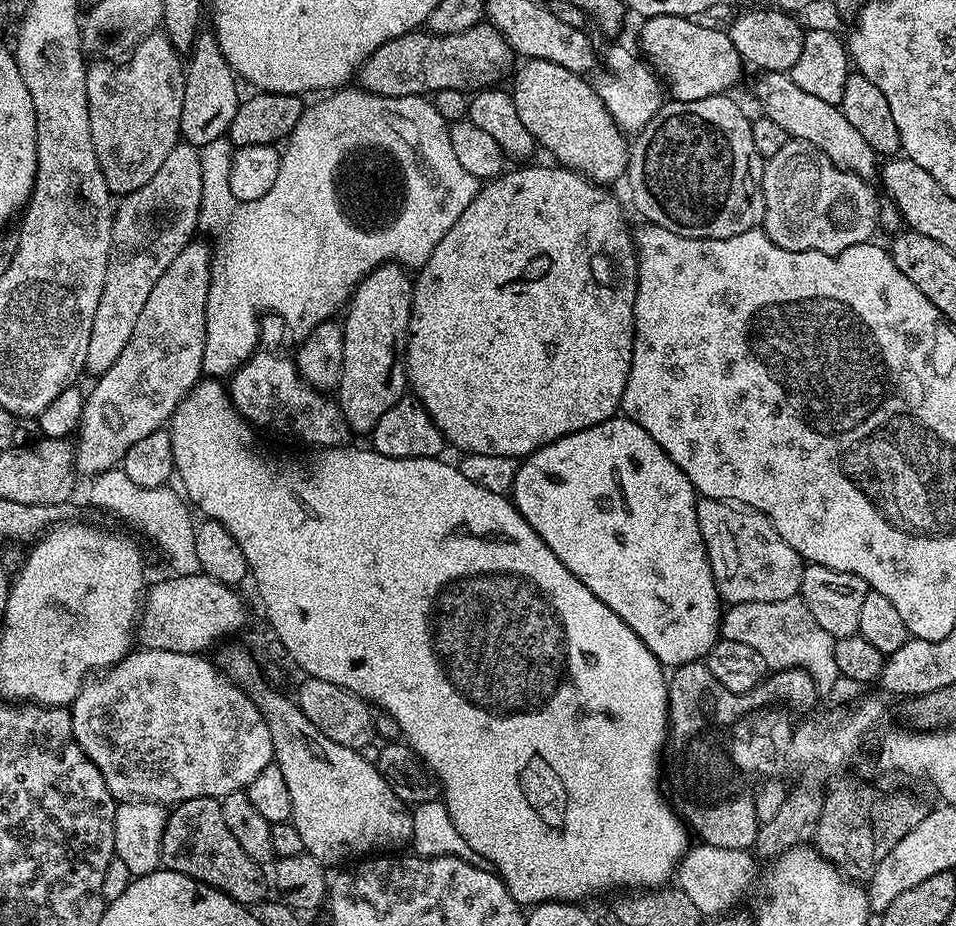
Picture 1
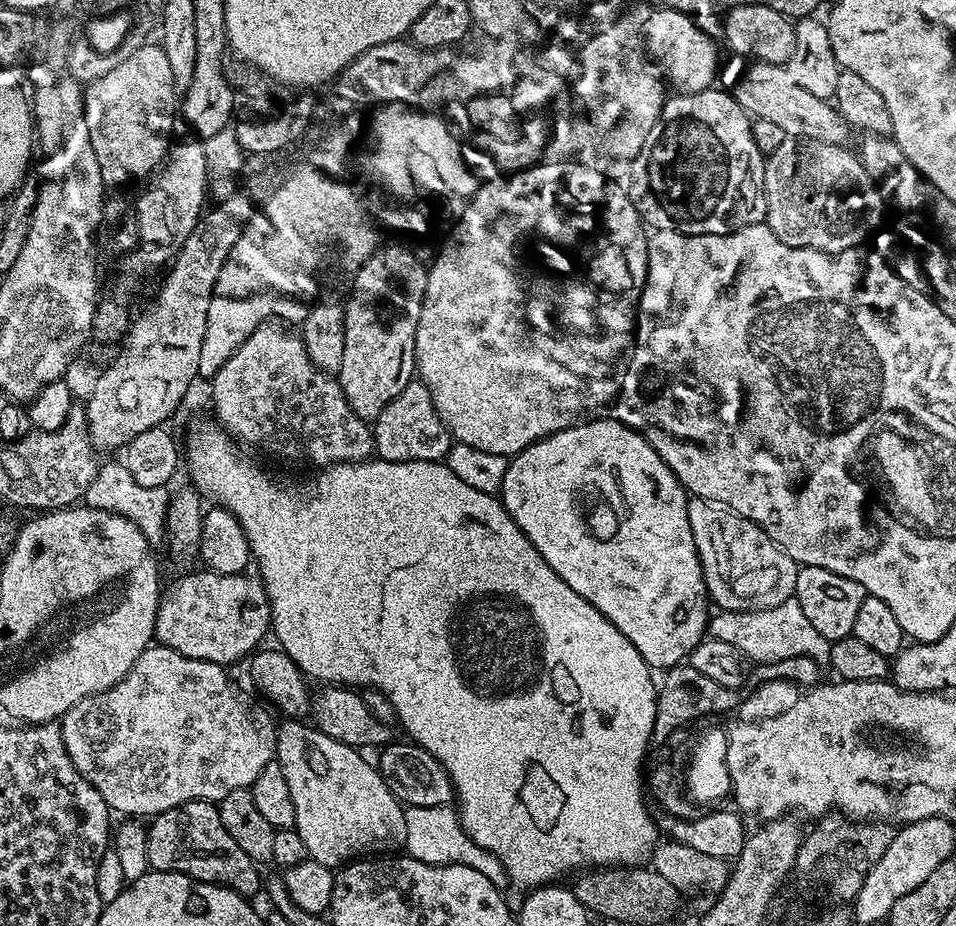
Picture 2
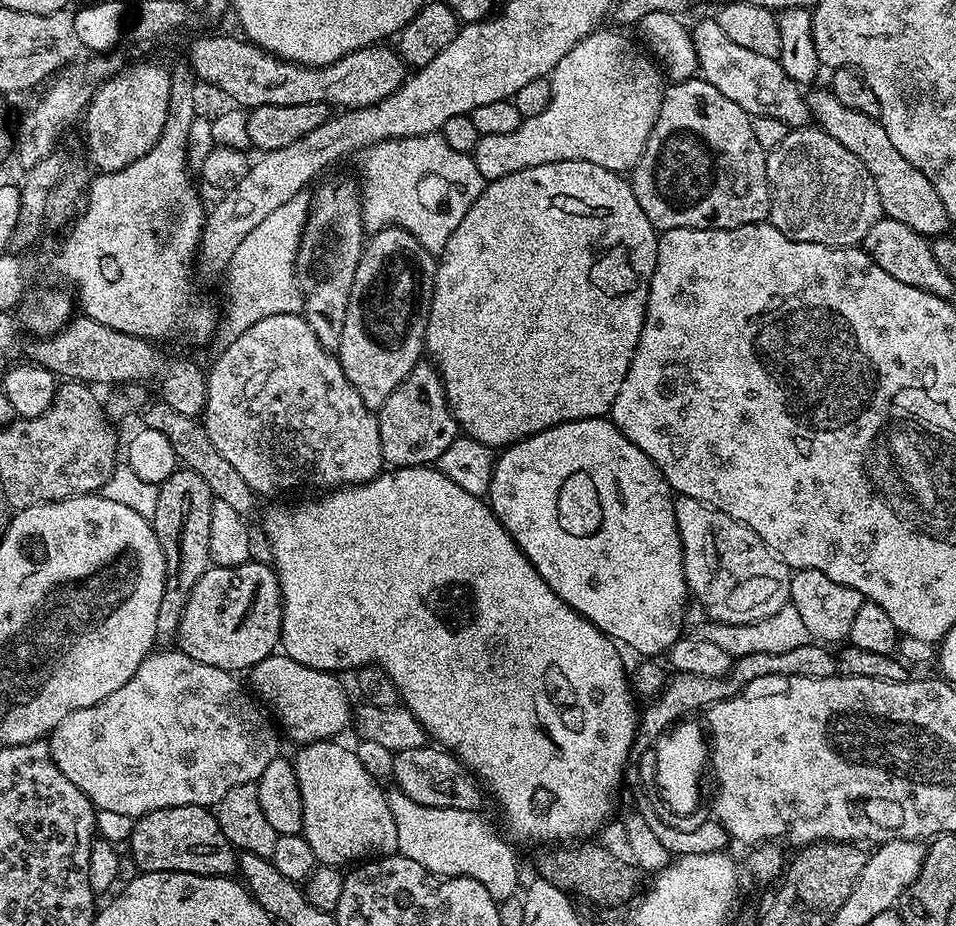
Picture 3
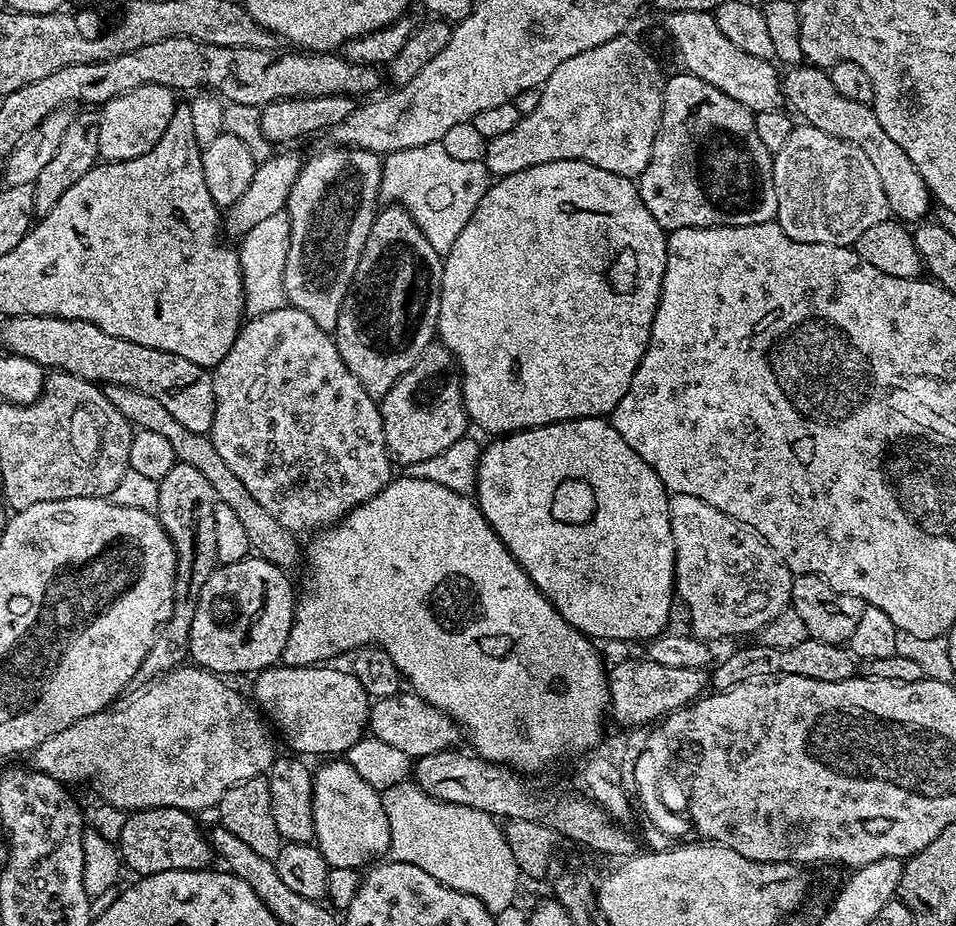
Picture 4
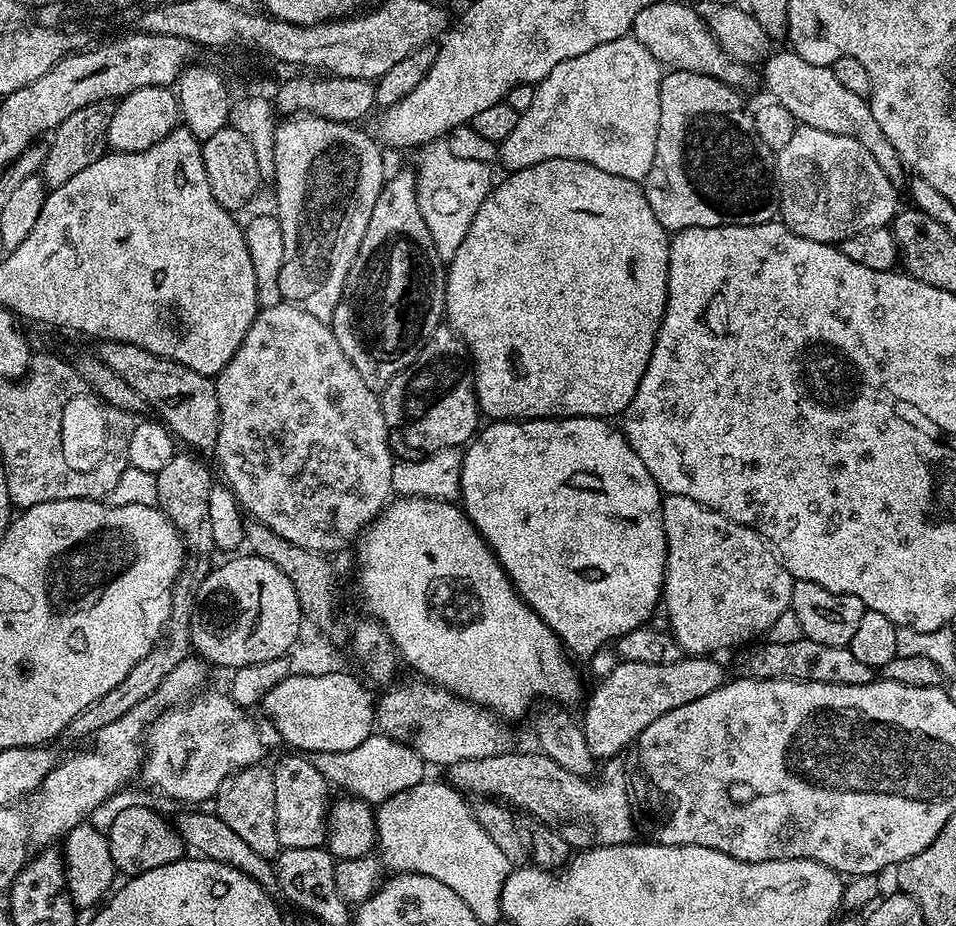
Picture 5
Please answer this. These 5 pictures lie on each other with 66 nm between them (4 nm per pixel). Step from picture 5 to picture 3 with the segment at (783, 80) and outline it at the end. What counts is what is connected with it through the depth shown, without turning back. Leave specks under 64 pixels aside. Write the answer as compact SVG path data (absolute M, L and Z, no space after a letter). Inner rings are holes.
M827 87L815 88L806 96L809 113L814 117L815 123L823 128L826 134L830 134L830 138L834 138L834 142L842 142L842 146L846 146L846 150L850 150L850 154L854 154L854 158L858 158L862 166L870 170L870 178L874 178L874 186L878 190L881 213L887 219L919 229L920 203L924 200L924 192L926 193L923 174L914 166L910 166L910 162L906 162L906 158L902 158L898 150L894 150L894 142L890 142L877 117L842 106L842 102L838 102L838 98L834 98L834 94Z

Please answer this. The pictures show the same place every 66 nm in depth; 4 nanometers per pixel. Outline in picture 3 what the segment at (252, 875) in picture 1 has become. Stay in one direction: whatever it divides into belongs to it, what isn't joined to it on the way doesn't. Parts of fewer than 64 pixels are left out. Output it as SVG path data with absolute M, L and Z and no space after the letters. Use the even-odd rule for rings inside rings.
M208 806L159 808L139 817L132 828L130 859L140 872L189 872L231 877L238 868L238 849L222 834L215 811Z

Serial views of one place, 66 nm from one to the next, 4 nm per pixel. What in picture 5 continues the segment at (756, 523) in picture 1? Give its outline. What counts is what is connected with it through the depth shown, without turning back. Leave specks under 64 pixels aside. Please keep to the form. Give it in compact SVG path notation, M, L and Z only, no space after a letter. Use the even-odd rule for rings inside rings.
M665 495L662 518L668 547L662 608L668 611L667 627L685 653L706 656L720 654L716 652L735 644L747 645L763 637L778 614L789 611L794 583L792 576L756 529L734 522L712 508L703 508L685 496Z

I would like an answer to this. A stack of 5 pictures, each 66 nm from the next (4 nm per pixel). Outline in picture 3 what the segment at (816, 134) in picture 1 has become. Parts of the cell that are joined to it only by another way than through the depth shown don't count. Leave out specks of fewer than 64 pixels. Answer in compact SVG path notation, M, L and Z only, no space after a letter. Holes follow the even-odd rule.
M714 18L702 21L690 33L699 75L710 82L714 90L722 90L730 102L738 102L738 106L742 106L742 110L746 110L751 117L778 118L790 130L809 127L810 113L805 93L801 85L794 83L784 73L777 57L754 54L754 50L745 50L735 42L730 42Z

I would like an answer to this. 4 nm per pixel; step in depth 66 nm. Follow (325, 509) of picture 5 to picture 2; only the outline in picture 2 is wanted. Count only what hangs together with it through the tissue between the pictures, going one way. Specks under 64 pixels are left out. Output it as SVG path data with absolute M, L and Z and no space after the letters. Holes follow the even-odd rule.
M267 326L256 328L250 334L250 338L246 338L246 342L242 342L242 346L238 346L234 350L234 354L230 354L230 358L226 358L226 362L218 370L218 374L211 377L210 384L212 384L212 408L216 411L214 413L216 423L228 433L237 445L243 446L245 449L257 448L258 451L265 452L268 456L277 456L280 460L305 460L308 464L320 464L316 466L354 464L358 460L367 460L373 455L374 441L369 421L358 418L358 414L354 414L354 410L350 410L350 402L346 402L346 394L342 394L339 379L335 375L318 370L318 366L314 366L314 362L310 362L310 354L306 354L306 346L299 335L291 336L290 333L283 332L280 328L267 328Z

